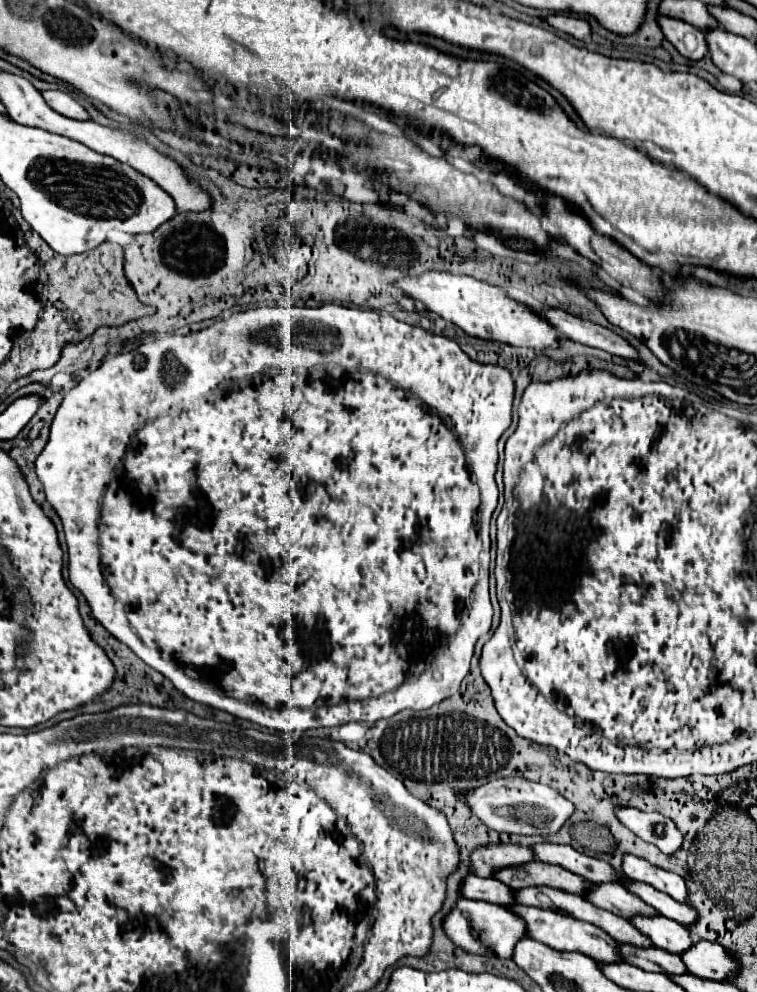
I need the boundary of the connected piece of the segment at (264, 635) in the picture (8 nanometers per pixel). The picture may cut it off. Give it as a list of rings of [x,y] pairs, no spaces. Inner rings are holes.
[[[324,303],[320,307],[298,307],[298,305],[258,307],[258,309],[230,313],[228,317],[216,321],[214,325],[210,325],[202,331],[190,333],[190,335],[158,335],[152,341],[144,341],[134,351],[116,353],[116,355],[106,357],[104,363],[96,371],[92,371],[90,375],[80,379],[78,385],[66,393],[66,397],[64,397],[62,405],[58,407],[58,413],[52,421],[50,439],[36,459],[36,475],[40,477],[40,481],[46,489],[46,497],[50,501],[50,505],[56,509],[56,513],[60,515],[62,525],[64,525],[66,543],[70,547],[70,555],[68,555],[70,583],[84,593],[96,621],[100,621],[118,641],[126,643],[146,665],[150,665],[152,669],[160,671],[166,679],[170,679],[174,683],[174,687],[180,689],[186,697],[190,697],[198,703],[204,703],[212,709],[226,711],[238,719],[258,723],[272,731],[284,729],[288,733],[294,733],[294,731],[306,731],[306,729],[316,729],[316,727],[336,727],[336,725],[344,725],[350,721],[374,723],[378,719],[392,717],[404,709],[416,709],[416,711],[430,709],[432,705],[442,703],[444,699],[452,697],[458,691],[462,679],[466,677],[466,673],[470,669],[470,659],[474,655],[476,641],[482,635],[486,635],[492,627],[493,606],[490,605],[488,587],[478,587],[478,581],[488,581],[488,573],[478,575],[478,571],[480,571],[478,555],[482,551],[482,541],[478,536],[477,514],[478,507],[482,505],[482,497],[498,497],[498,487],[494,481],[496,463],[498,463],[496,443],[498,443],[500,435],[510,427],[510,421],[512,421],[514,387],[516,387],[514,377],[506,367],[490,365],[490,363],[484,365],[484,363],[472,361],[456,345],[456,341],[452,341],[444,335],[434,335],[418,325],[408,325],[404,321],[398,321],[392,315],[380,315],[380,313],[374,313],[368,309],[366,311],[350,309],[350,307],[334,305],[334,303]],[[244,349],[262,349],[262,355],[246,353]],[[84,521],[98,521],[98,537],[94,535],[92,539],[88,539],[84,535]]]

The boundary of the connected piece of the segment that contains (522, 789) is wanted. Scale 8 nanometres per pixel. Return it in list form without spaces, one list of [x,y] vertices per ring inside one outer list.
[[[506,777],[490,781],[478,789],[470,791],[456,791],[456,797],[472,809],[472,813],[490,829],[506,831],[506,833],[520,833],[520,835],[550,835],[558,831],[566,819],[574,813],[574,805],[566,801],[558,791],[522,779],[522,777]]]

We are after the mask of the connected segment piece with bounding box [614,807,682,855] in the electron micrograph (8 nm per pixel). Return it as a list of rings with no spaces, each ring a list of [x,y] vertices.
[[[614,807],[618,821],[628,827],[640,839],[656,845],[662,853],[674,853],[682,845],[682,833],[676,829],[672,819],[652,811],[640,811],[634,807]]]

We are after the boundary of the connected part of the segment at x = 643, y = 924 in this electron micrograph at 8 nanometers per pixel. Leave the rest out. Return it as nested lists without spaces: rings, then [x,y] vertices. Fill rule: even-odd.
[[[656,913],[654,917],[630,917],[628,921],[640,933],[646,933],[646,937],[650,937],[650,941],[656,947],[666,949],[670,953],[678,953],[678,951],[684,953],[694,943],[690,933],[682,929],[682,925],[678,925],[676,921],[670,921],[668,917],[662,917],[660,913]]]

